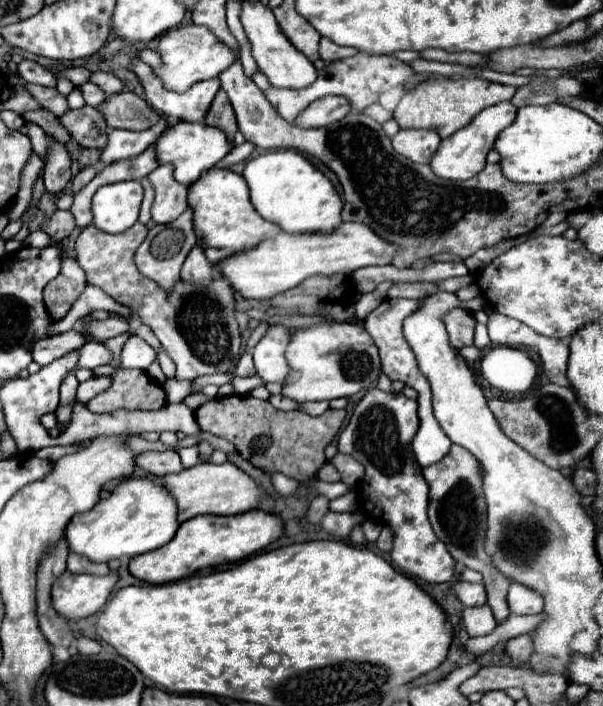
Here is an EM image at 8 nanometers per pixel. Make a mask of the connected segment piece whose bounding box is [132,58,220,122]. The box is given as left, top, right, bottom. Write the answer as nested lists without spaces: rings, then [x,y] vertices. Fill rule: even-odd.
[[[140,58],[132,60],[132,72],[142,80],[142,86],[146,92],[146,102],[158,114],[170,116],[176,120],[184,120],[184,122],[200,122],[204,118],[204,112],[212,104],[212,98],[220,90],[218,78],[196,82],[196,86],[192,86],[190,90],[186,90],[182,94],[164,90],[164,86],[160,86],[156,82],[156,78],[152,78],[150,66],[144,64]]]

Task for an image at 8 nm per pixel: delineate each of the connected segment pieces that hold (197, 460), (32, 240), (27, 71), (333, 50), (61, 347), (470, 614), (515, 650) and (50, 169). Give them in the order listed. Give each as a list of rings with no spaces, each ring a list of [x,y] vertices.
[[[190,446],[190,448],[180,448],[178,450],[180,458],[182,458],[182,464],[184,468],[192,468],[196,464],[202,464],[204,460],[200,458],[200,452],[198,452],[198,446]]]
[[[38,230],[38,232],[32,232],[32,234],[24,240],[24,246],[32,246],[32,248],[46,248],[46,246],[60,246],[60,244],[52,242],[52,238],[50,238],[46,232]]]
[[[22,60],[18,64],[18,70],[20,70],[20,76],[26,82],[48,86],[48,88],[56,88],[56,76],[52,72],[48,72],[46,68],[42,68],[40,64],[32,62],[32,60]]]
[[[326,38],[320,40],[320,58],[324,62],[334,62],[334,60],[340,60],[340,58],[346,58],[346,56],[352,56],[352,54],[358,54],[358,50],[354,48],[342,48]]]
[[[76,330],[58,334],[58,336],[46,336],[46,338],[40,338],[40,340],[34,342],[32,358],[40,366],[44,366],[44,364],[48,364],[48,362],[52,362],[52,360],[80,348],[84,342],[86,342],[84,334],[80,334]]]
[[[488,604],[476,606],[476,608],[464,608],[462,610],[462,622],[468,632],[468,636],[484,636],[490,630],[496,628],[496,620],[492,616],[492,608]]]
[[[530,634],[516,636],[516,638],[506,642],[506,652],[514,660],[514,664],[526,664],[532,650],[534,650],[534,646],[532,646],[532,636]]]
[[[54,142],[44,168],[44,188],[48,194],[60,194],[72,178],[70,156],[60,142]]]

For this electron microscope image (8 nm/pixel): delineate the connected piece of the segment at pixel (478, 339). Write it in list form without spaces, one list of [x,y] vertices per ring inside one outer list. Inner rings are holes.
[[[478,324],[478,326],[476,326],[476,334],[474,334],[474,346],[476,346],[478,350],[486,350],[490,344],[492,344],[492,342],[490,342],[490,338],[488,338],[488,328],[482,326],[482,324]]]

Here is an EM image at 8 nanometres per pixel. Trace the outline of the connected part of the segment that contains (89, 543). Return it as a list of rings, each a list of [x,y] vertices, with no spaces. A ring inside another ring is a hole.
[[[126,478],[122,480],[106,500],[100,500],[90,512],[72,518],[66,530],[66,542],[70,552],[84,554],[92,562],[108,562],[122,556],[138,556],[158,550],[168,544],[180,522],[176,516],[176,500],[158,480]]]

